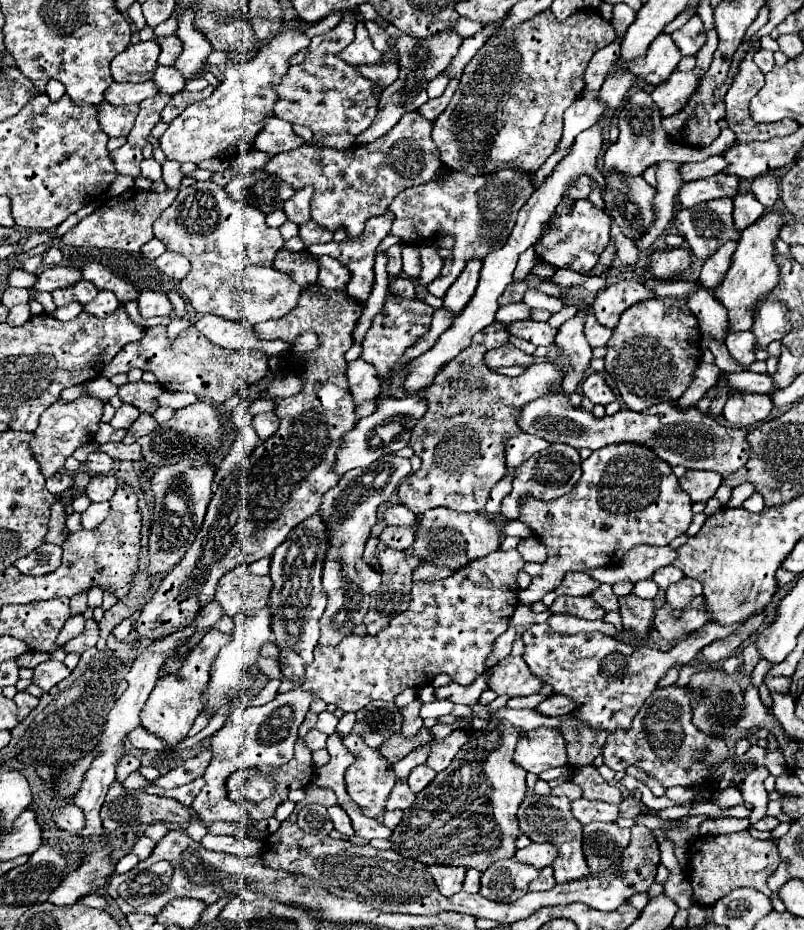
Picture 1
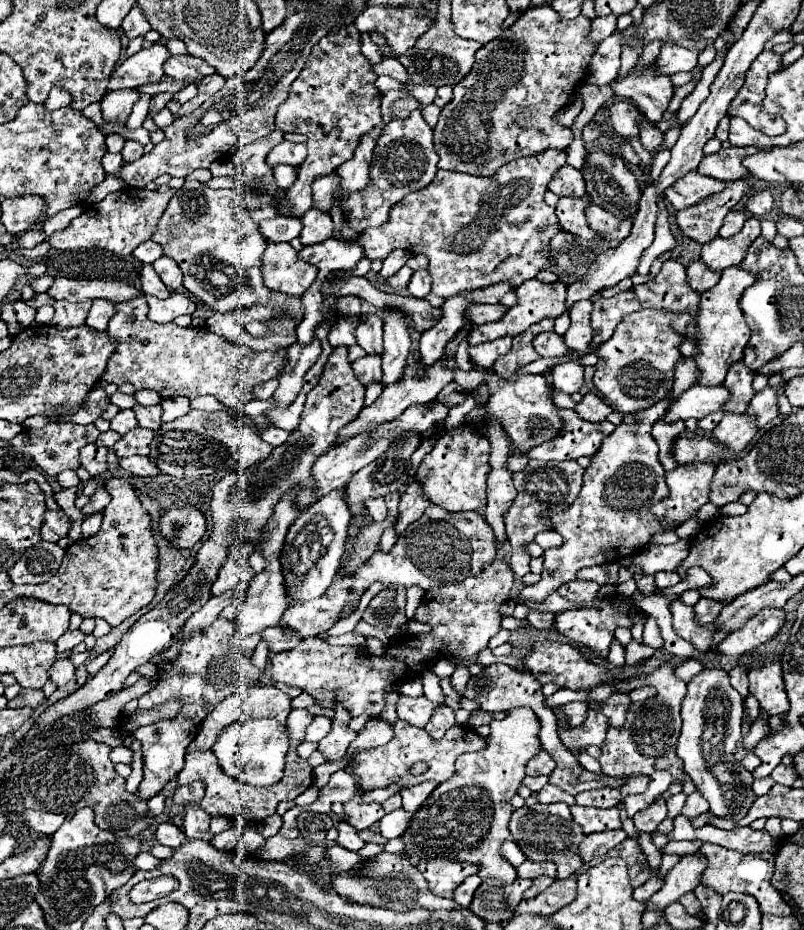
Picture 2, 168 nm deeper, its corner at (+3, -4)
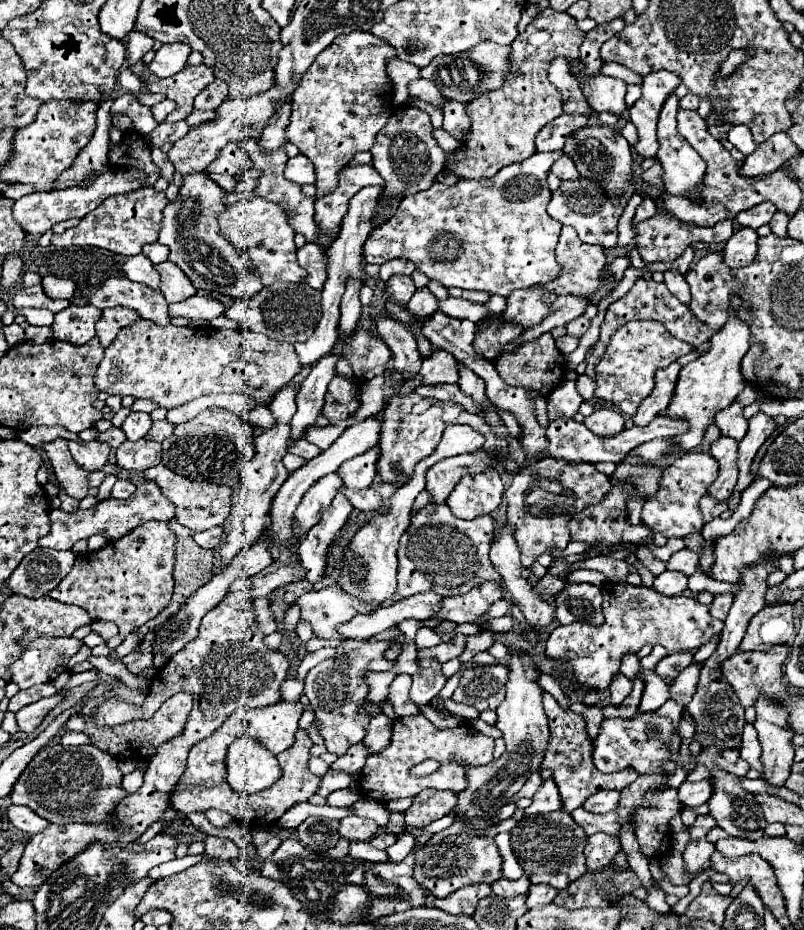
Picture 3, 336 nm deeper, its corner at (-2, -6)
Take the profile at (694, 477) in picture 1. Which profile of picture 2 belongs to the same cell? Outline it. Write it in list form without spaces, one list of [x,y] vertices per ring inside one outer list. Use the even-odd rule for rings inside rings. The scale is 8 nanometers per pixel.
[[[685,464],[667,472],[667,486],[671,494],[653,506],[653,514],[665,526],[679,526],[687,518],[695,516],[697,508],[709,502],[709,482],[713,480],[715,464]]]

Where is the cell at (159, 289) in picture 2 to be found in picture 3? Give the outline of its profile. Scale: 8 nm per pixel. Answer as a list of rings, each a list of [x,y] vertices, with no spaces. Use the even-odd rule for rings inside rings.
[[[142,254],[130,256],[122,264],[122,270],[124,270],[124,276],[132,282],[142,282],[156,290],[160,286],[160,278],[158,278],[158,272],[154,272],[154,264],[150,260],[146,260],[146,256],[142,256]]]

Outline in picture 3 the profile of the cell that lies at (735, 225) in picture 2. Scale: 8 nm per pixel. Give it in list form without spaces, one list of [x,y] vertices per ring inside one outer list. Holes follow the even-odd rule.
[[[656,214],[640,224],[634,224],[634,244],[640,252],[640,258],[646,262],[646,264],[652,264],[652,262],[672,262],[676,260],[688,246],[696,244],[698,240],[700,242],[706,242],[706,244],[720,244],[720,242],[726,242],[732,234],[734,234],[734,222],[732,220],[722,220],[710,228],[702,228],[702,226],[696,226],[696,224],[686,224],[686,222],[680,222],[676,216],[672,214]]]

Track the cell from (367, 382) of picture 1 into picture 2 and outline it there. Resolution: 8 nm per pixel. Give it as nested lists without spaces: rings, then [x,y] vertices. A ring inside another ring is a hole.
[[[365,356],[365,358],[355,360],[351,366],[363,386],[381,382],[381,356]]]

